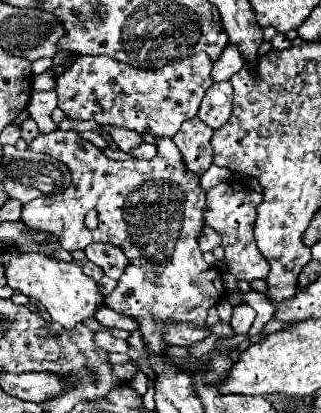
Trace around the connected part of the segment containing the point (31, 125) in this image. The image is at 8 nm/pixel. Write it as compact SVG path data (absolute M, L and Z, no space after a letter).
M28 118L21 124L21 138L29 145L37 136L39 130L36 122Z

